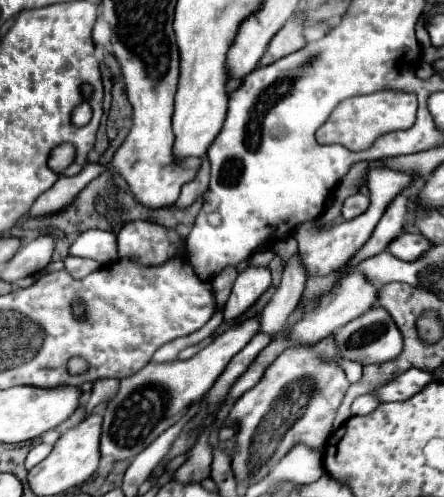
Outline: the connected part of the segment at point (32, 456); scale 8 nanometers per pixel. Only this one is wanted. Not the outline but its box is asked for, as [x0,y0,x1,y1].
[26,443,48,469]

